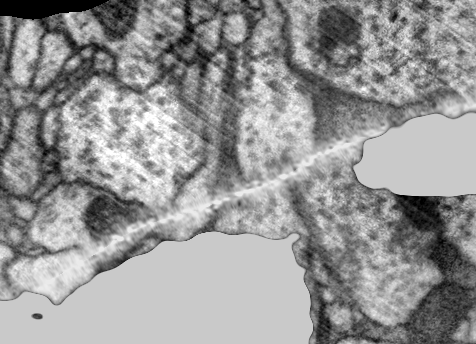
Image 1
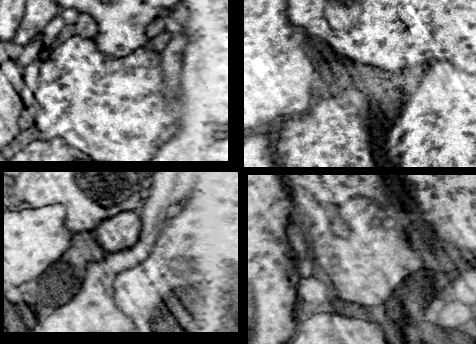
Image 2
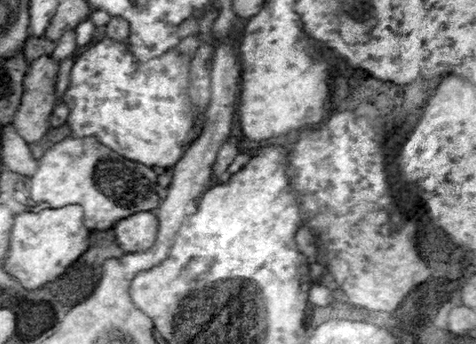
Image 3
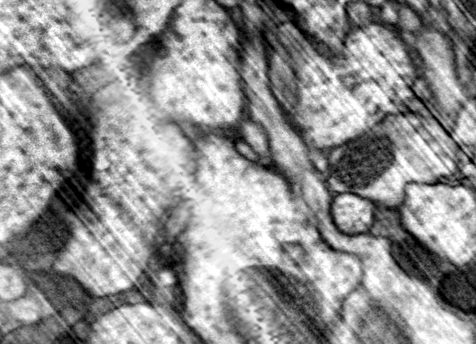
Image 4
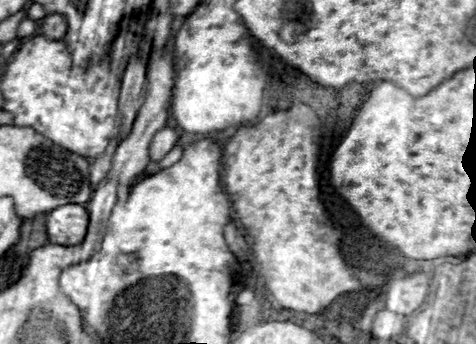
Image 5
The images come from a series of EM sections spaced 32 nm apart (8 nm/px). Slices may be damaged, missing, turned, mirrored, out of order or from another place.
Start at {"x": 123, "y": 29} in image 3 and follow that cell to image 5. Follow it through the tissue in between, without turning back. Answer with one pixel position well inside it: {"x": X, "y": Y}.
{"x": 56, "y": 25}

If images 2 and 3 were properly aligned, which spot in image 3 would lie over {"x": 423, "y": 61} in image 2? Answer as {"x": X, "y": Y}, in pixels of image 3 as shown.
{"x": 437, "y": 75}

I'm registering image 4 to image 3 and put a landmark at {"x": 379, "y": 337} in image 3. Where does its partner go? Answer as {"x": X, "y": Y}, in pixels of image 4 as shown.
{"x": 108, "y": 323}

